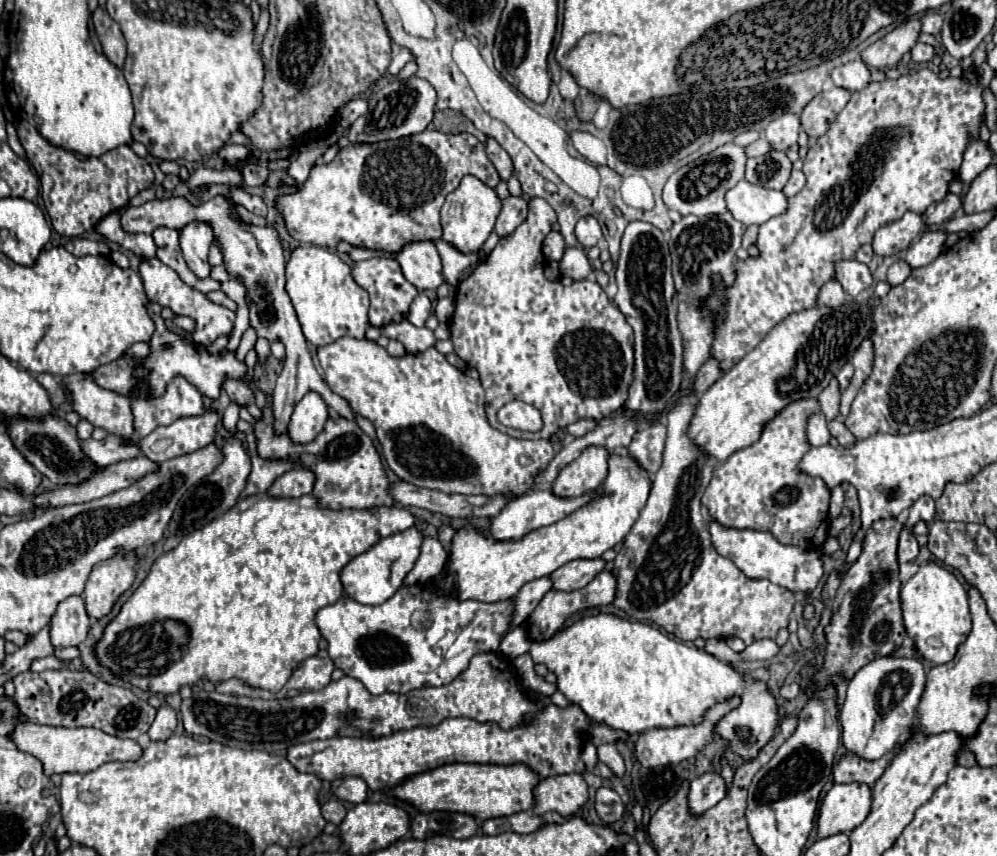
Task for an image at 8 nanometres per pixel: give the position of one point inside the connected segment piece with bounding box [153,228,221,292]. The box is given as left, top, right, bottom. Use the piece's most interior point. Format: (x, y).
(167, 240)

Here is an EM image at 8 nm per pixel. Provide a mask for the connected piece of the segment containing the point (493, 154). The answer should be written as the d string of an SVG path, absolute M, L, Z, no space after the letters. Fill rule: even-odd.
M487 138L487 156L493 162L493 166L497 168L503 182L509 182L509 178L513 174L513 162L511 162L509 154L493 138Z

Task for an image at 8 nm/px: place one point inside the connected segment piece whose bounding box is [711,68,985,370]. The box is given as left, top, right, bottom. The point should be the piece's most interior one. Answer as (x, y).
(896, 146)

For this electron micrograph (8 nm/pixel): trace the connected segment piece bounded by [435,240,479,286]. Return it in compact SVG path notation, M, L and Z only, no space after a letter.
M437 240L437 250L443 262L443 276L445 282L451 286L457 286L461 280L465 280L479 264L479 256L477 254L463 254L457 248L453 248L451 244Z

